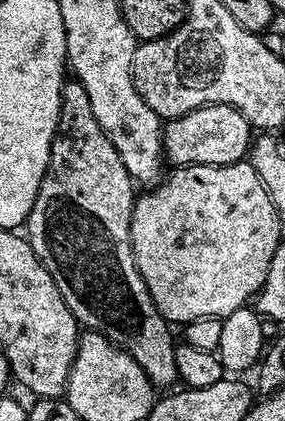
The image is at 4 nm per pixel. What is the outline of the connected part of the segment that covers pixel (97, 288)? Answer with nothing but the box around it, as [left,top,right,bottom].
[24,80,178,388]

